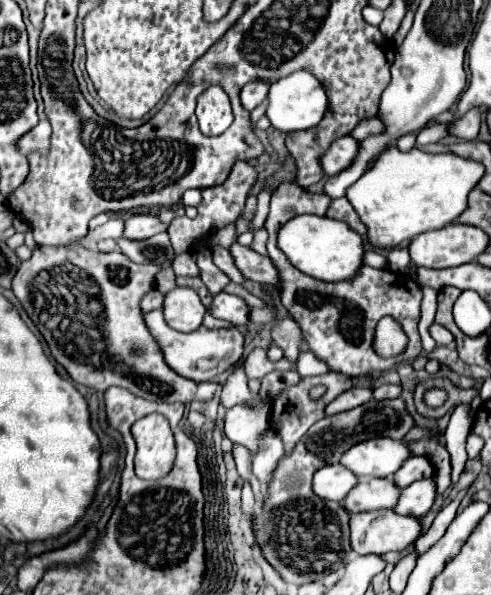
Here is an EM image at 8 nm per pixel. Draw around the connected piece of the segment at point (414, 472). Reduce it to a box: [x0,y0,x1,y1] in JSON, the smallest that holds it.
[395,456,435,488]

